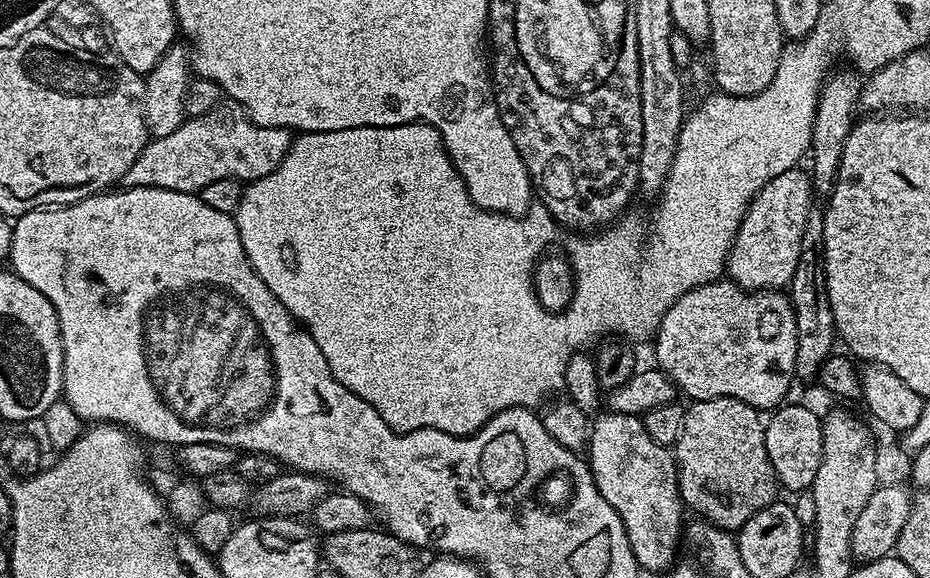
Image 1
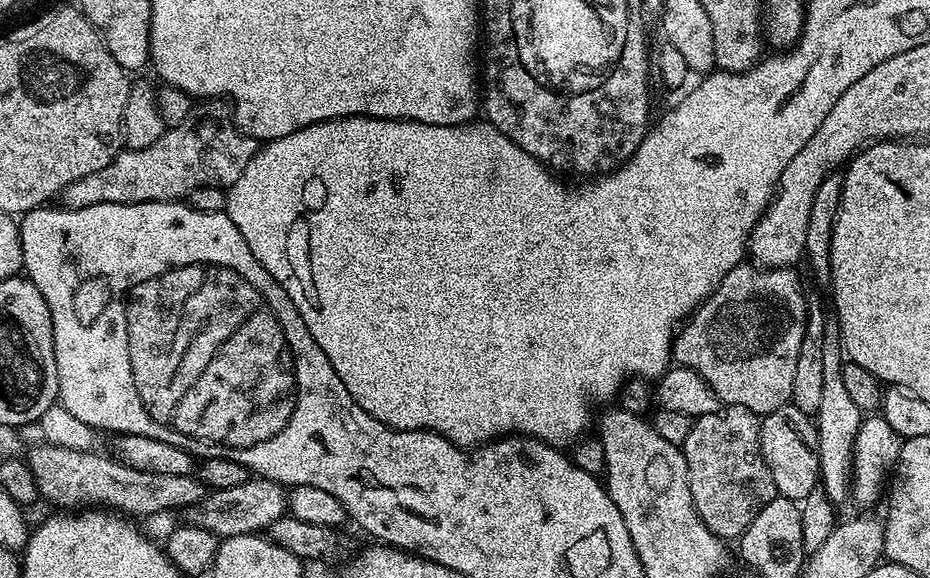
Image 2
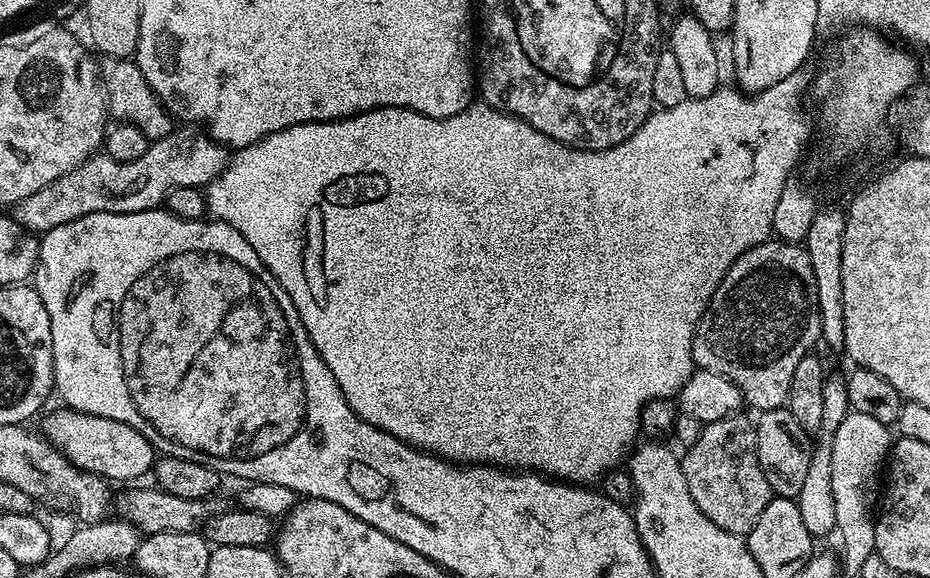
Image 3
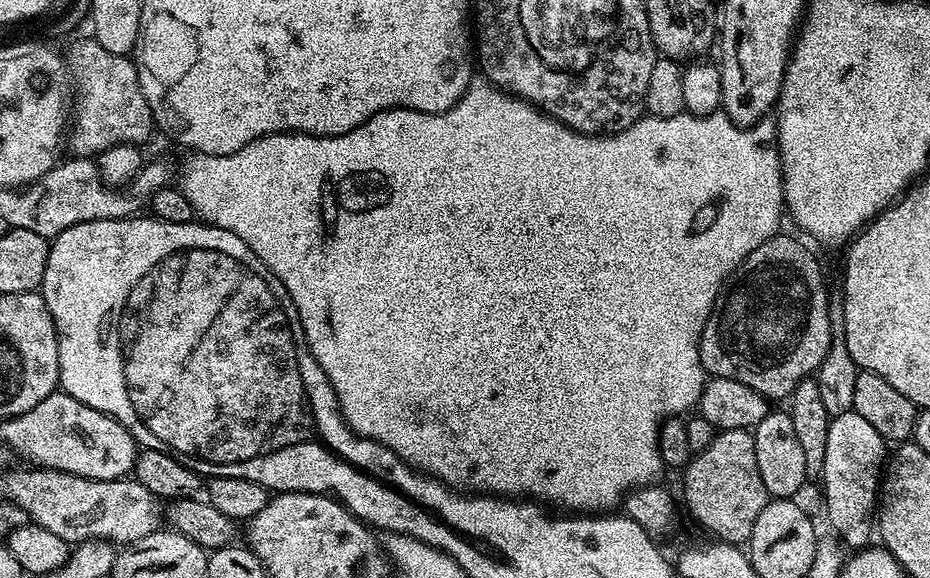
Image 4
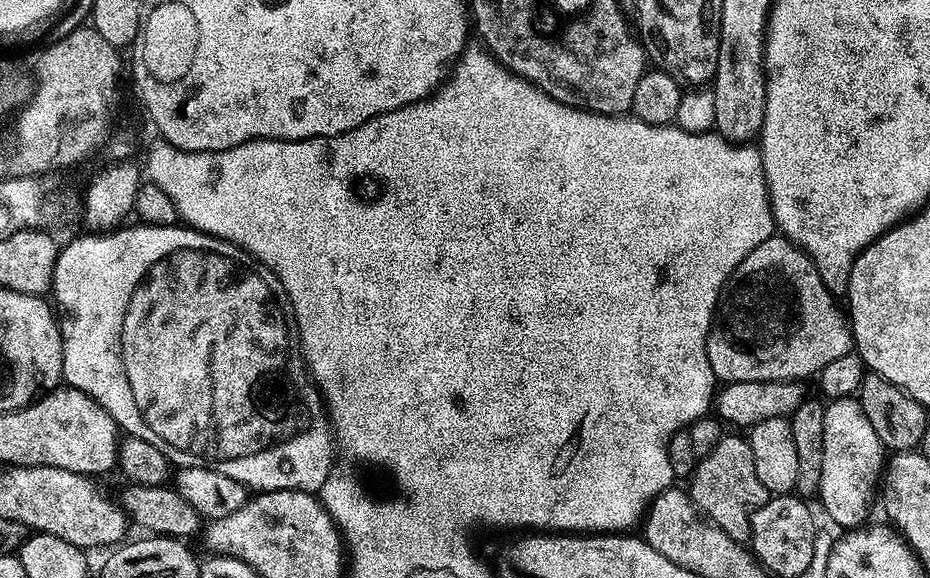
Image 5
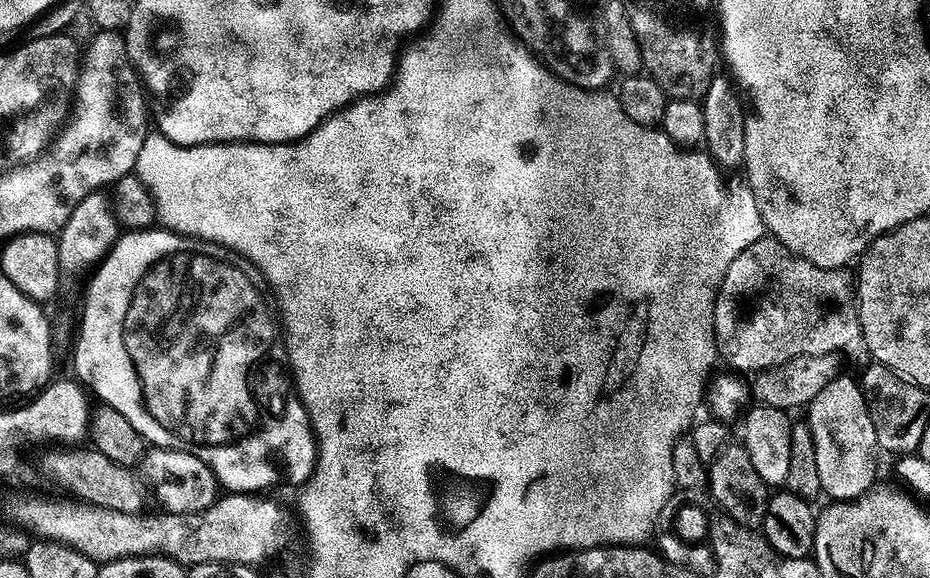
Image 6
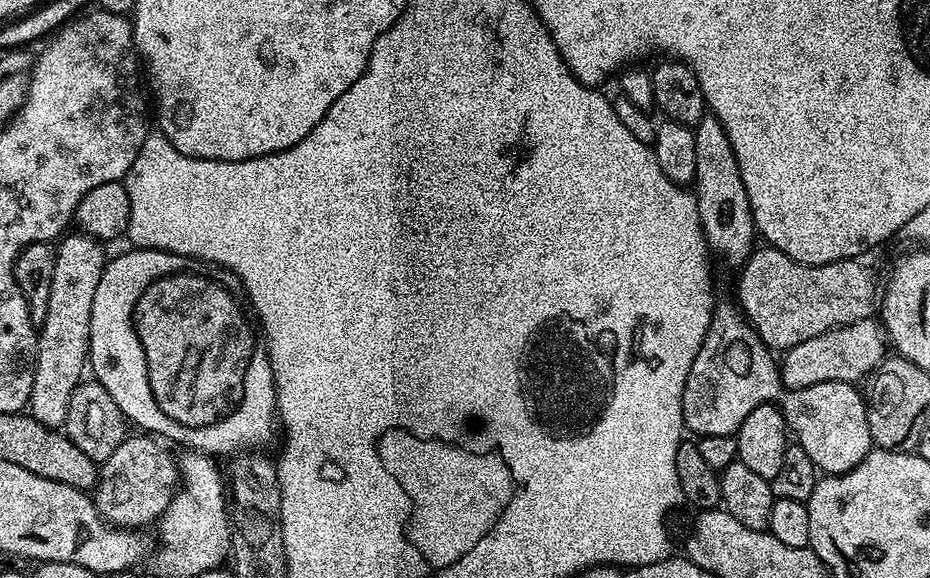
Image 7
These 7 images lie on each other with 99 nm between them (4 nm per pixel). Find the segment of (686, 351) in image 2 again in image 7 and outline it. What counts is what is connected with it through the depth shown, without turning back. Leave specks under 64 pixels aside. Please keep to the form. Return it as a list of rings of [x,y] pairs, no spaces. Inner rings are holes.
[[[757,247],[739,269],[734,300],[769,350],[787,350],[798,346],[798,342],[806,342],[806,338],[818,338],[818,334],[831,328],[841,328],[850,322],[877,315],[882,292],[878,284],[876,288],[875,274],[866,265],[860,264],[864,262],[859,259],[839,260],[833,264],[803,264],[782,254],[782,250],[763,247]]]

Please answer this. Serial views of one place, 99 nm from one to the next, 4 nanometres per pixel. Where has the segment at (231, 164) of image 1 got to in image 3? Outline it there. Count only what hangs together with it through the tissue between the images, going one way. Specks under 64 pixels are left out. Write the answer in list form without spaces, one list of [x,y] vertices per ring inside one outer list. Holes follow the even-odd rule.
[[[180,126],[161,140],[151,141],[142,158],[134,158],[125,164],[106,154],[90,157],[62,174],[62,178],[50,182],[50,186],[42,186],[42,190],[15,205],[14,219],[29,232],[43,234],[54,230],[54,226],[66,226],[66,222],[86,218],[86,214],[150,212],[167,201],[170,190],[203,189],[228,165],[229,159],[229,149],[217,144],[207,131]]]

